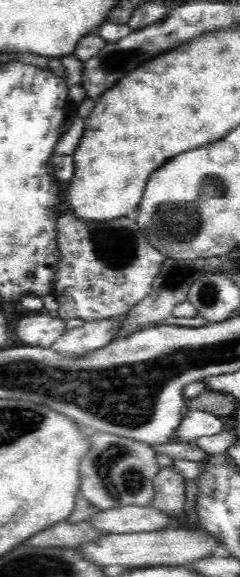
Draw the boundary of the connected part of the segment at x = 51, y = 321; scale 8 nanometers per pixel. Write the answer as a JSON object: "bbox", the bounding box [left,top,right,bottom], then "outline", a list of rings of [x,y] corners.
{"bbox":[17,314,66,347],"outline":[[[50,314],[25,316],[17,325],[17,334],[25,345],[51,347],[66,333],[66,323],[61,316]]]}

